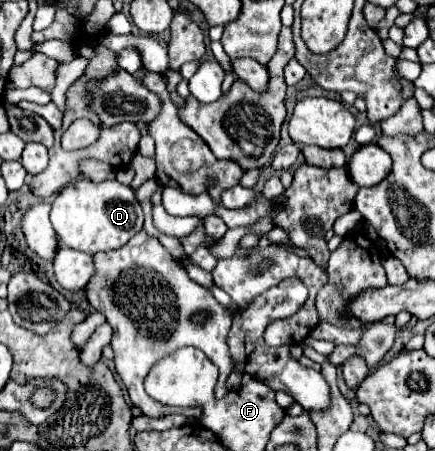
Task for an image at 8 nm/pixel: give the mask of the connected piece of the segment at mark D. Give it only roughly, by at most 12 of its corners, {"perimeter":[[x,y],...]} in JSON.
{"perimeter":[[87,178],[53,198],[61,244],[111,252],[143,228],[129,186]]}

